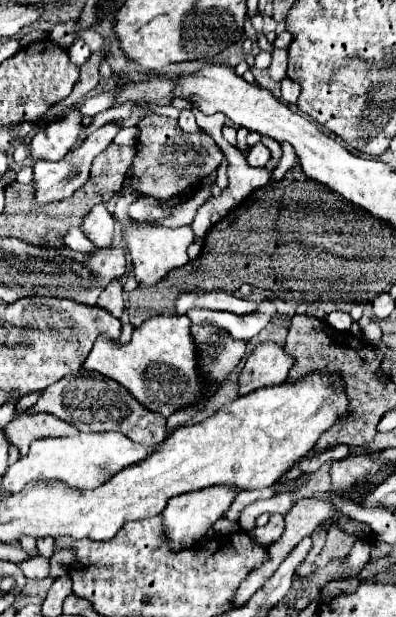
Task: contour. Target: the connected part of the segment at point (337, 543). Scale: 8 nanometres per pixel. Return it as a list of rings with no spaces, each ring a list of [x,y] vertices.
[[[330,527],[330,531],[326,535],[326,545],[324,545],[322,553],[316,559],[316,565],[318,567],[324,567],[334,557],[346,557],[350,553],[352,545],[356,543],[356,539],[358,537],[354,533],[348,533],[344,529],[332,529]]]

